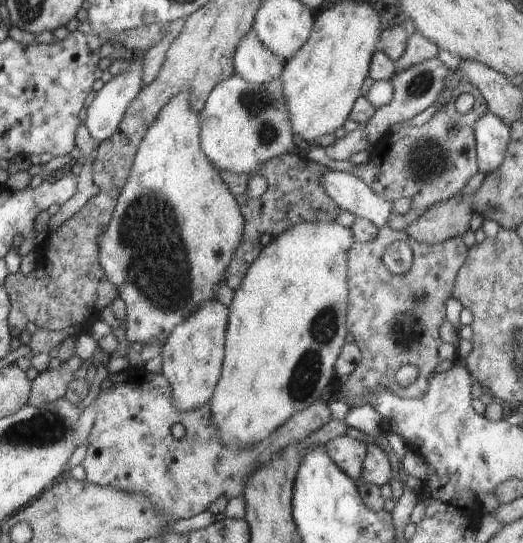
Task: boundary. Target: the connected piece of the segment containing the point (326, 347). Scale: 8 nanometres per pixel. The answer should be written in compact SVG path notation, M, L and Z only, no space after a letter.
M338 222L299 223L273 238L247 269L228 307L221 377L209 401L219 439L235 449L269 437L291 415L320 401L325 387L337 380L335 363L345 343L349 281L347 268L351 228Z

